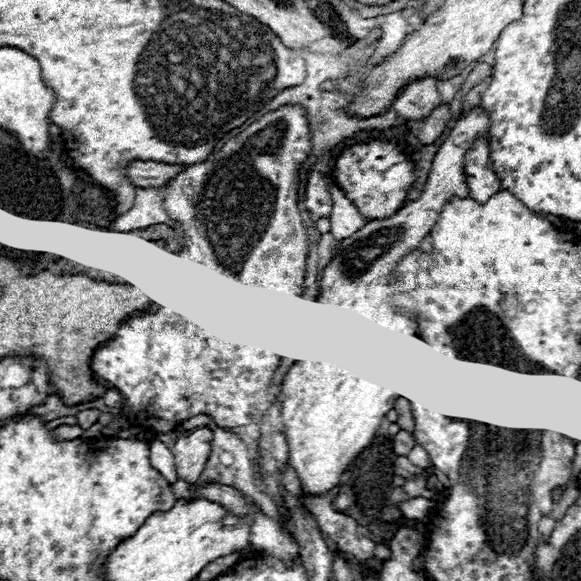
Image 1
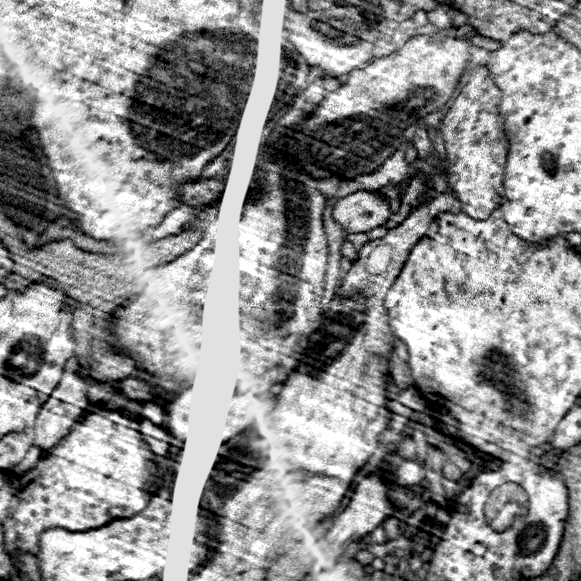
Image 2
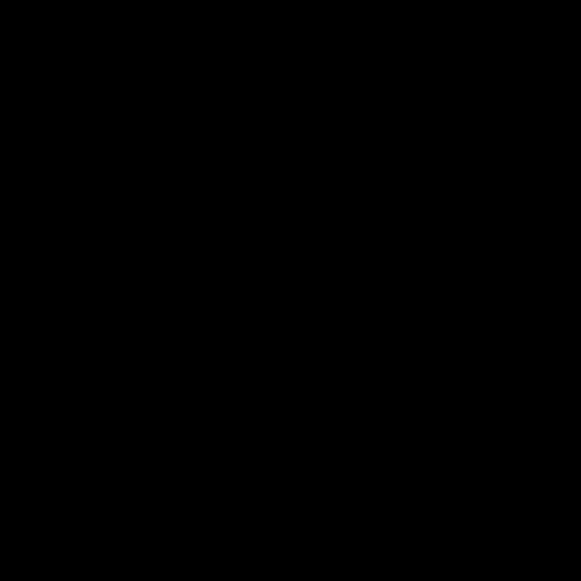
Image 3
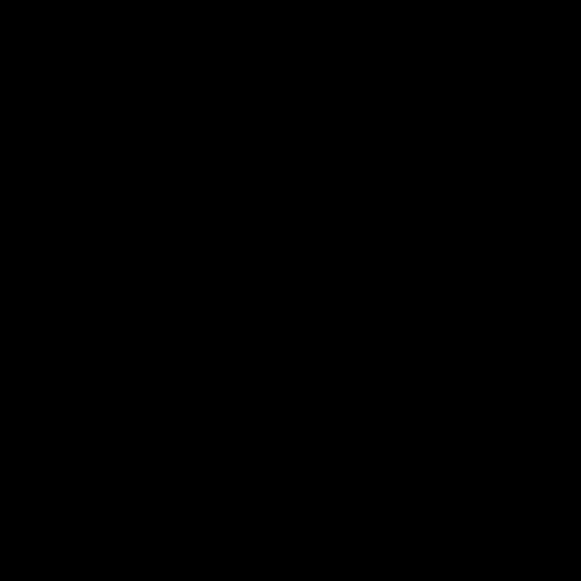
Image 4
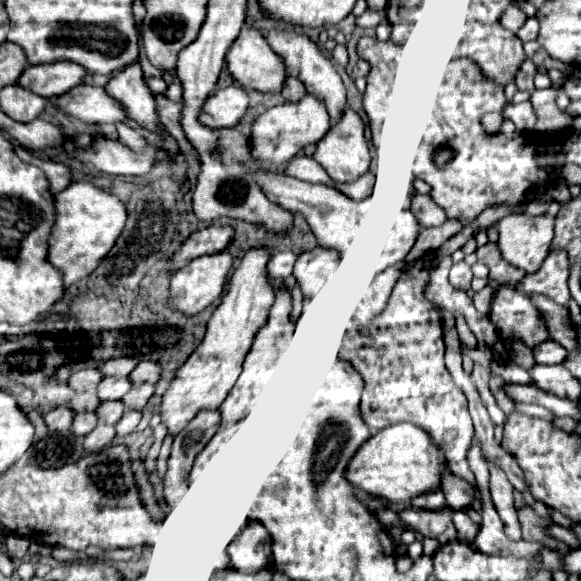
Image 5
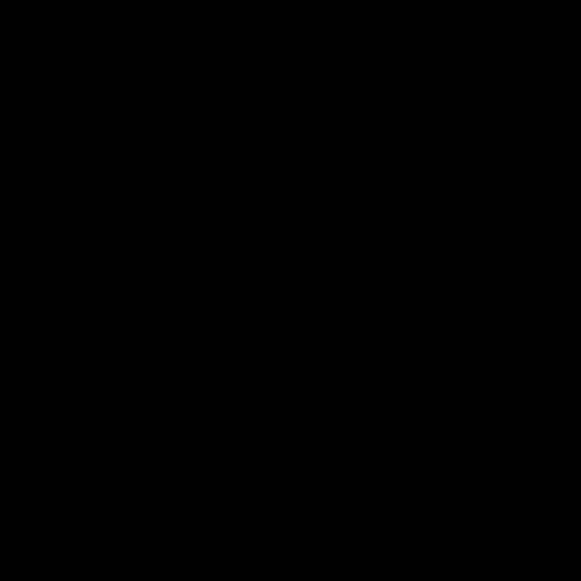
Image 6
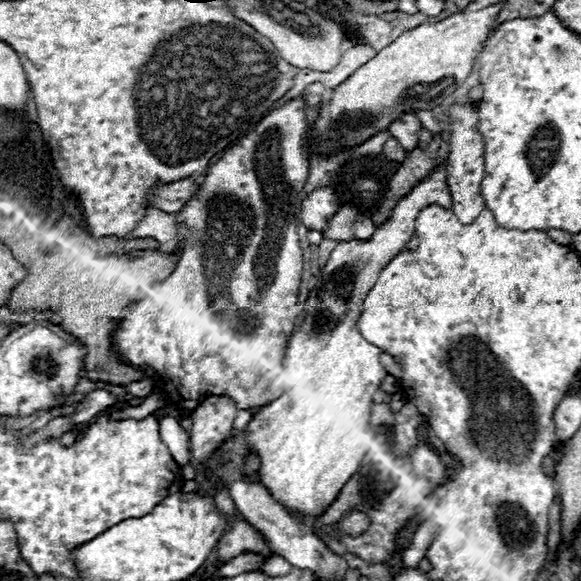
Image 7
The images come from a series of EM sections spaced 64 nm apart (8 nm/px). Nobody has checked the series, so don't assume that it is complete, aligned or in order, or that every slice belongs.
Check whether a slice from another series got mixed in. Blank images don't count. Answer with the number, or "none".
5

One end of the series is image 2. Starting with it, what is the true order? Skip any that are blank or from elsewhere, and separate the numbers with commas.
2, 7, 1

